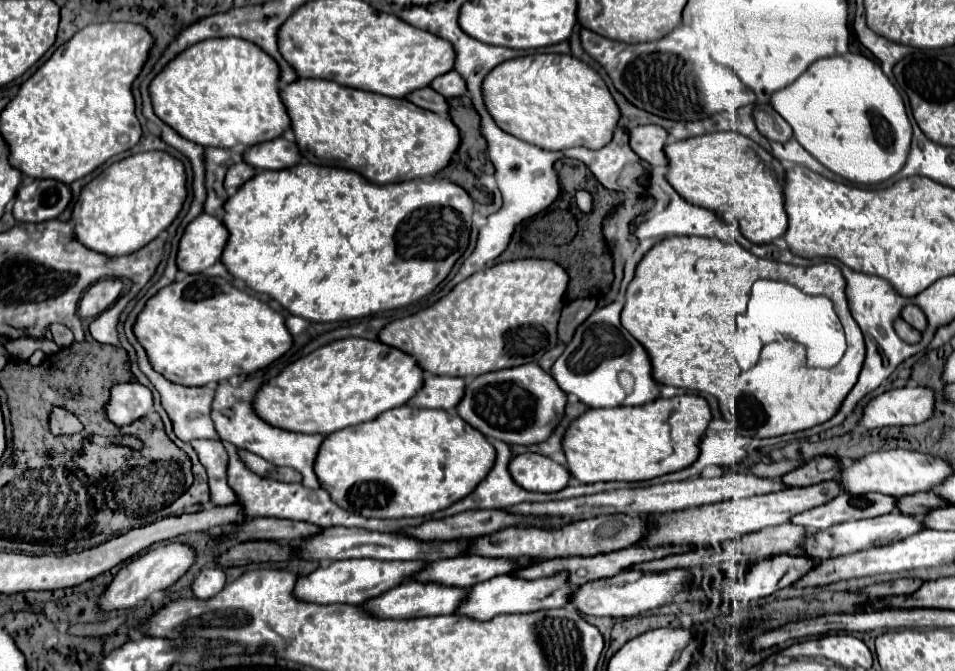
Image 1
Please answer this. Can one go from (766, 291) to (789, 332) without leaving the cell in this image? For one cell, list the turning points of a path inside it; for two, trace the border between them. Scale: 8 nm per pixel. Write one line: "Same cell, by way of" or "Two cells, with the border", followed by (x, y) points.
Same cell, by way of (775, 312)

